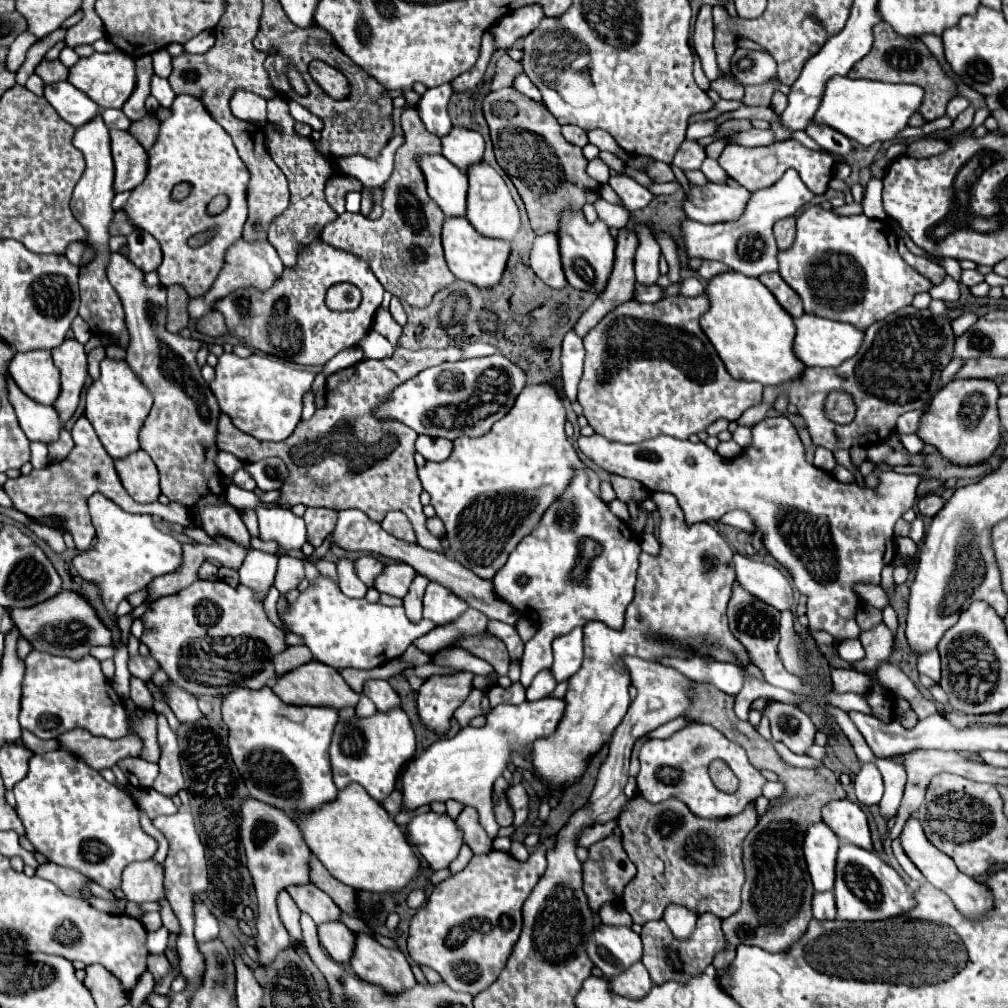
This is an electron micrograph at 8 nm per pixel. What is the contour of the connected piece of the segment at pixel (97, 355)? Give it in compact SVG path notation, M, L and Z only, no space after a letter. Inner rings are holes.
M96 346L88 352L88 372L92 376L92 380L96 380L96 376L100 376L100 370L98 370L98 364L106 358L106 350L104 346Z

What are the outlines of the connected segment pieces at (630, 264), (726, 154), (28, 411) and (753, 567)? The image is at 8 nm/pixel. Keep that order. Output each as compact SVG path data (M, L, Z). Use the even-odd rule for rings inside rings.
M620 230L616 238L616 260L606 288L600 292L598 302L594 302L576 322L574 332L584 338L608 312L630 300L632 288L636 286L634 278L634 252L638 248L638 238L632 232Z
M798 140L796 142L786 142L786 144L770 144L770 146L760 146L760 148L740 148L740 146L726 146L722 156L720 156L720 166L732 180L736 180L740 186L744 186L750 192L762 190L772 186L782 178L782 174L788 168L794 168L802 182L814 192L816 196L822 196L828 190L828 182L832 180L834 174L834 158L830 158L828 152L814 152L806 146L802 146Z
M6 380L8 388L8 400L16 410L20 428L28 436L28 440L40 440L40 442L54 442L60 432L60 418L52 406L36 404L32 398L28 398L14 380Z
M734 554L734 568L738 584L752 594L754 598L762 600L764 604L784 612L792 606L792 586L788 578L770 564L752 560L748 556Z

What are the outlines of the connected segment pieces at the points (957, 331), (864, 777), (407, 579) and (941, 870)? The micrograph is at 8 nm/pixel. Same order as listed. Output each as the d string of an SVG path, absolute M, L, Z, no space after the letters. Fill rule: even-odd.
M968 312L968 314L962 314L960 318L956 318L956 320L952 322L952 332L954 332L954 336L956 336L956 338L962 336L962 334L976 322L976 318L978 318L978 316L976 316L976 314L970 314L970 312Z
M864 764L862 770L854 778L854 790L856 798L864 806L874 806L882 798L882 776L874 764Z
M394 562L394 564L386 564L386 568L380 572L380 576L374 580L374 588L378 592L390 594L390 596L398 596L404 598L410 582L412 582L414 570L412 566L404 564L404 562Z
M908 816L908 820L904 822L904 828L902 828L902 834L900 834L900 844L906 852L906 856L916 864L916 868L926 876L926 880L930 884L934 884L936 888L940 888L942 892L946 892L956 908L964 914L964 916L972 916L972 918L978 918L978 916L984 916L984 912L988 912L992 908L992 894L988 892L988 888L984 884L980 884L978 880L970 878L970 876L964 876L958 872L954 860L948 860L948 856L944 856L944 852L940 852L934 844L928 842L928 838L924 836L922 832L922 826L920 822L914 816Z

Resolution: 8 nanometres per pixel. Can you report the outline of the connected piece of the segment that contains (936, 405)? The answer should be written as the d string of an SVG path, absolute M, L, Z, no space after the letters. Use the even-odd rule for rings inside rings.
M956 380L940 388L924 412L916 436L924 444L932 444L944 460L956 466L974 466L986 462L1000 444L1000 420L996 402L998 386L992 380Z

